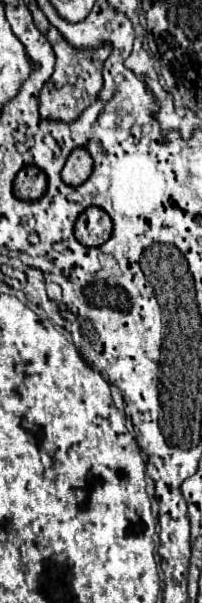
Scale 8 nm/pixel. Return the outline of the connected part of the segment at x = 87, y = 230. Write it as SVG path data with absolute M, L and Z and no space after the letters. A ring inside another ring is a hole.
M89 207L77 217L75 237L87 247L99 247L111 237L111 229L111 217L99 207Z

